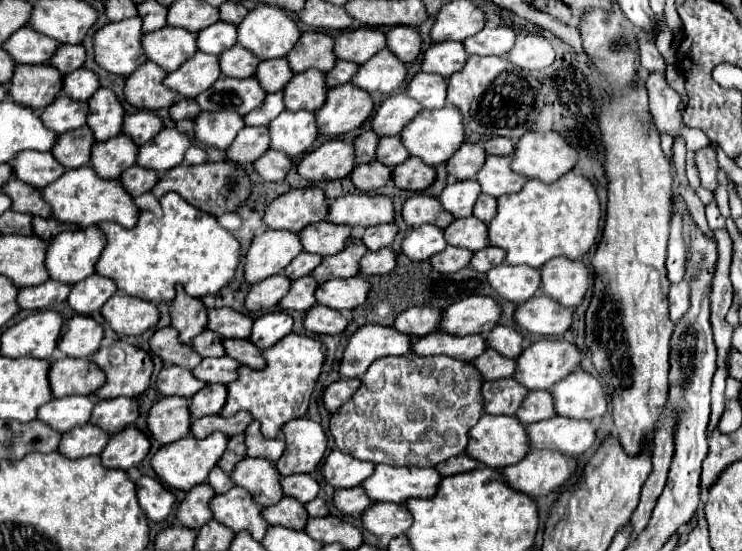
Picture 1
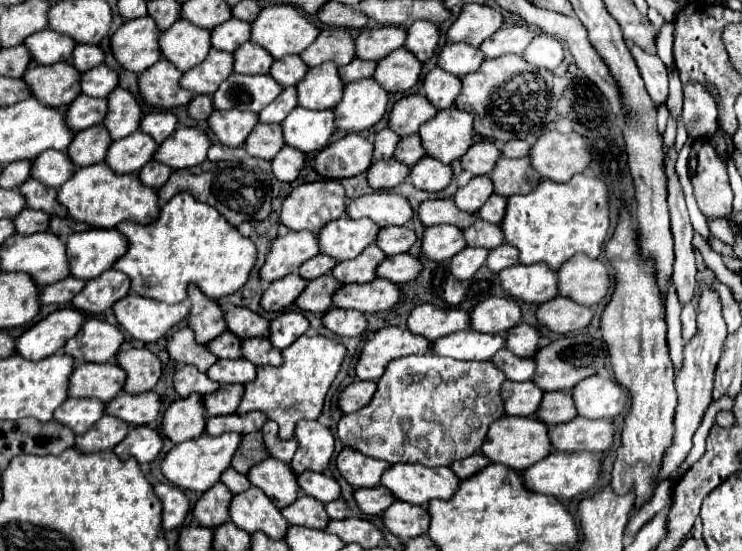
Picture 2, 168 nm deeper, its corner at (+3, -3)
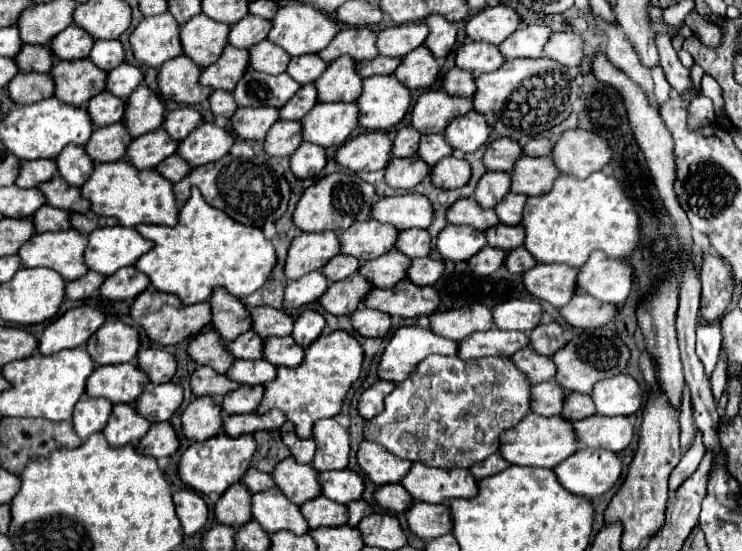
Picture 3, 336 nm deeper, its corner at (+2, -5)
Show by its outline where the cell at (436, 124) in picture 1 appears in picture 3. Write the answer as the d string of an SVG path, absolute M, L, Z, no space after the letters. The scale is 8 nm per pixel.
M469 112L461 118L455 118L449 122L445 136L449 138L449 144L461 152L469 154L479 150L491 136L491 126L487 124L485 116L479 112Z

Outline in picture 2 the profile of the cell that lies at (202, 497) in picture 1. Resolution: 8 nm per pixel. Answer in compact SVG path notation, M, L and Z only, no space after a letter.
M222 482L214 484L208 492L202 494L202 498L196 502L192 516L198 520L204 528L216 528L228 520L228 500L232 500L232 494L228 488L224 488Z

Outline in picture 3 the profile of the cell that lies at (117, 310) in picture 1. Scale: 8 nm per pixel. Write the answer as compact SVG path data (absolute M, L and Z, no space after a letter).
M149 286L145 292L141 292L133 306L131 306L131 318L147 332L147 336L157 344L177 344L185 338L197 336L205 326L211 324L211 306L209 302L199 304L183 304L175 294L167 294L161 290L155 290Z

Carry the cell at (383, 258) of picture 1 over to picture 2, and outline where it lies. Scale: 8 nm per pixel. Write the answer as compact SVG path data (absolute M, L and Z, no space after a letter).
M396 254L396 256L386 256L380 266L376 268L378 278L388 278L390 282L402 284L410 282L420 274L420 262L418 258L410 254Z

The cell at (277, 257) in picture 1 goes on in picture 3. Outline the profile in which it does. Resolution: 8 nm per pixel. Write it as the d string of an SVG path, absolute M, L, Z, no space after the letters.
M303 232L289 248L285 276L289 280L299 280L307 272L321 270L337 254L341 254L341 244L335 232Z

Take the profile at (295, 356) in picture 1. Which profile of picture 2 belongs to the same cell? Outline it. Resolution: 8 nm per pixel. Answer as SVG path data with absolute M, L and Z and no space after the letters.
M302 334L300 338L296 338L296 342L292 342L288 348L282 350L282 360L284 360L282 366L256 368L256 378L244 384L242 402L236 414L246 414L252 410L264 412L268 420L274 420L280 426L278 436L282 440L292 438L294 426L298 420L316 420L320 416L326 390L336 378L340 364L344 360L344 354L346 354L346 348L336 340Z

